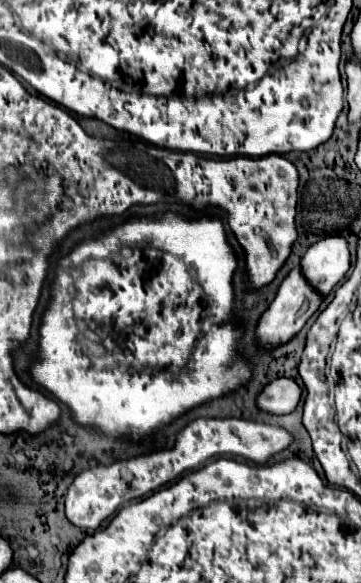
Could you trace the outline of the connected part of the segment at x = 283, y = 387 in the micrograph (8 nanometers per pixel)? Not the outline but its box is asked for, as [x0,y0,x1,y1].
[255,378,301,414]

